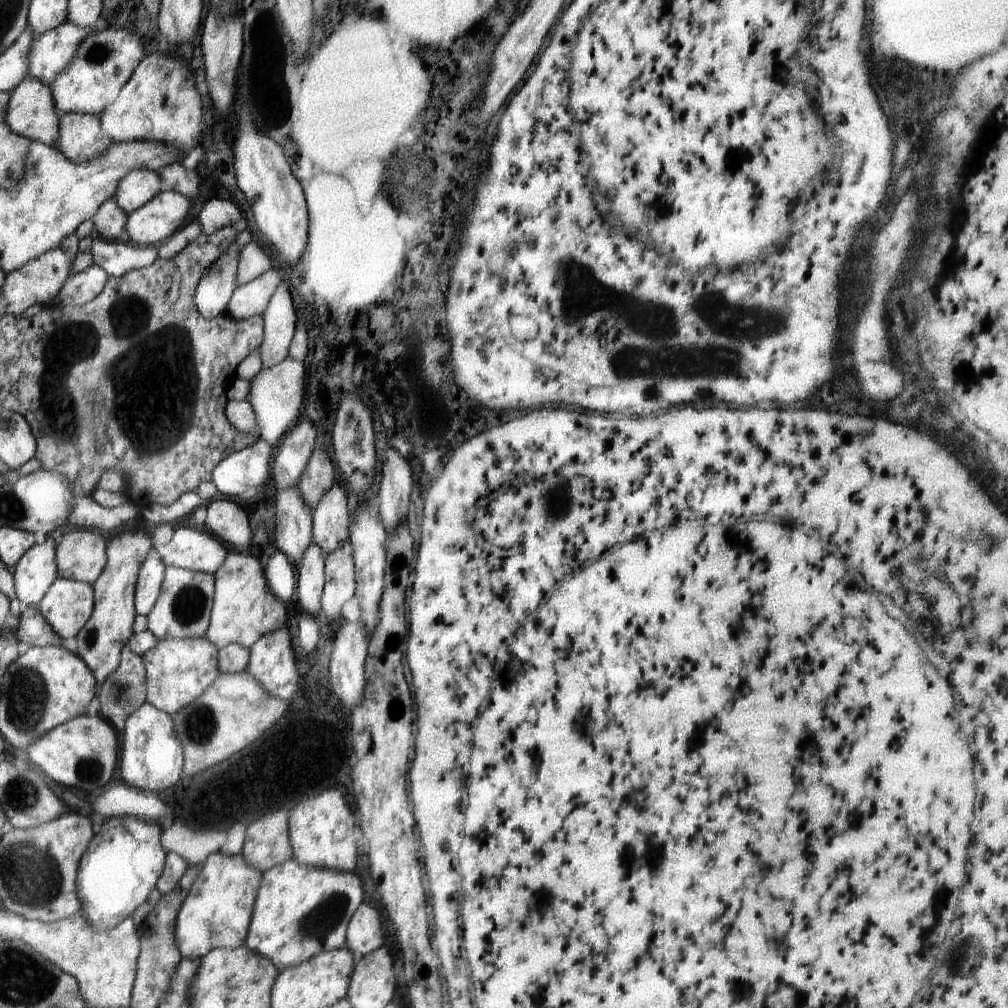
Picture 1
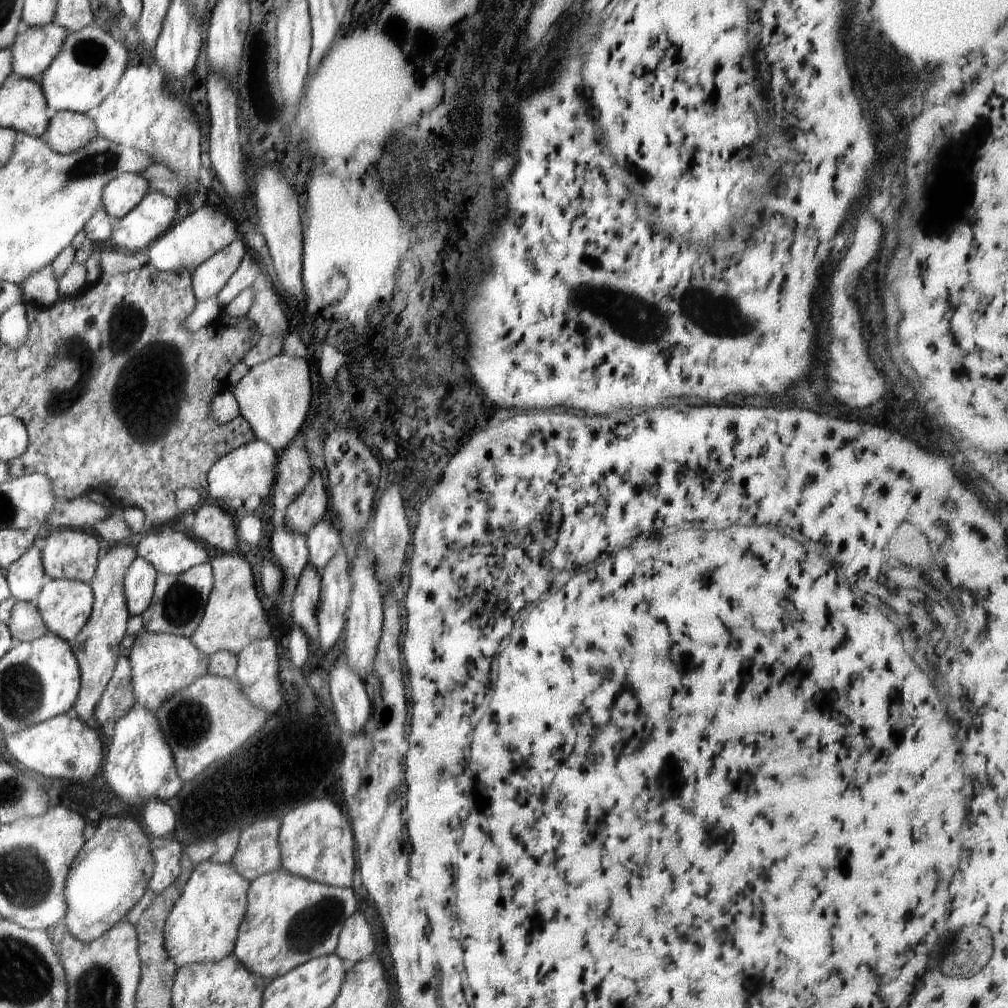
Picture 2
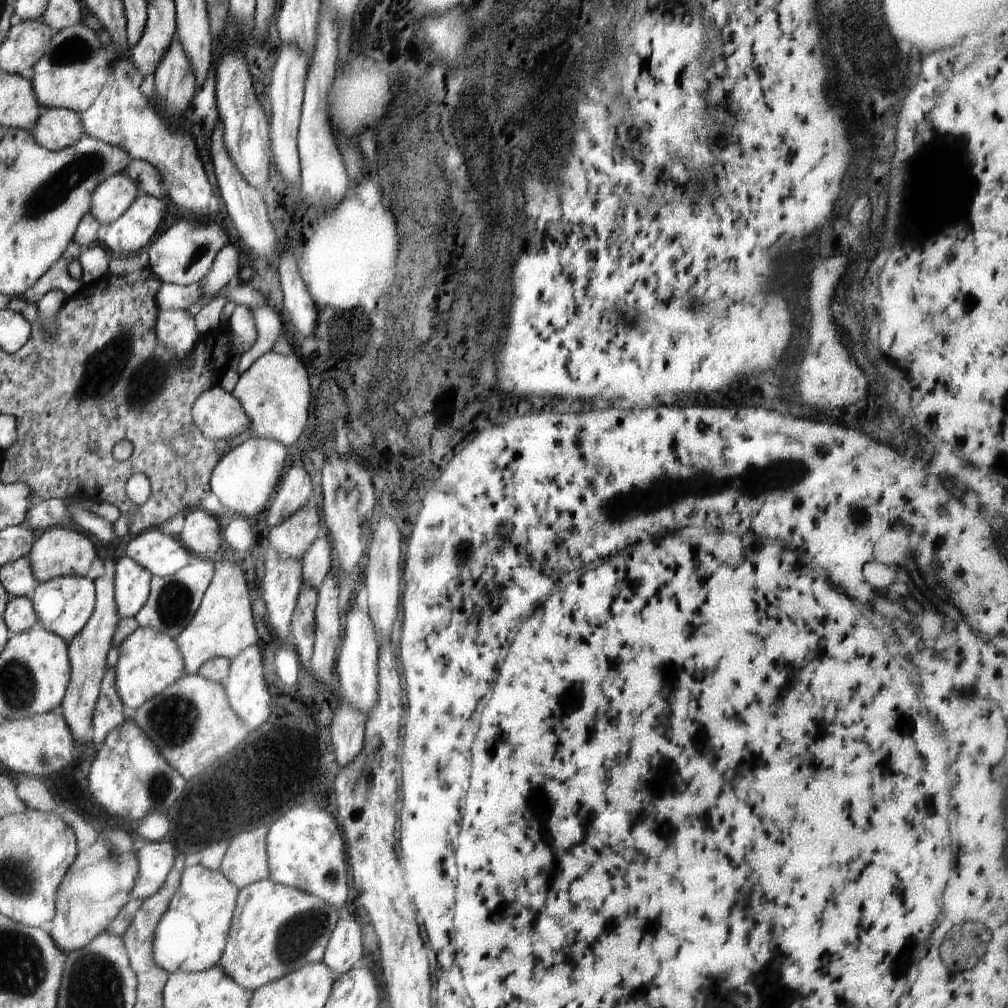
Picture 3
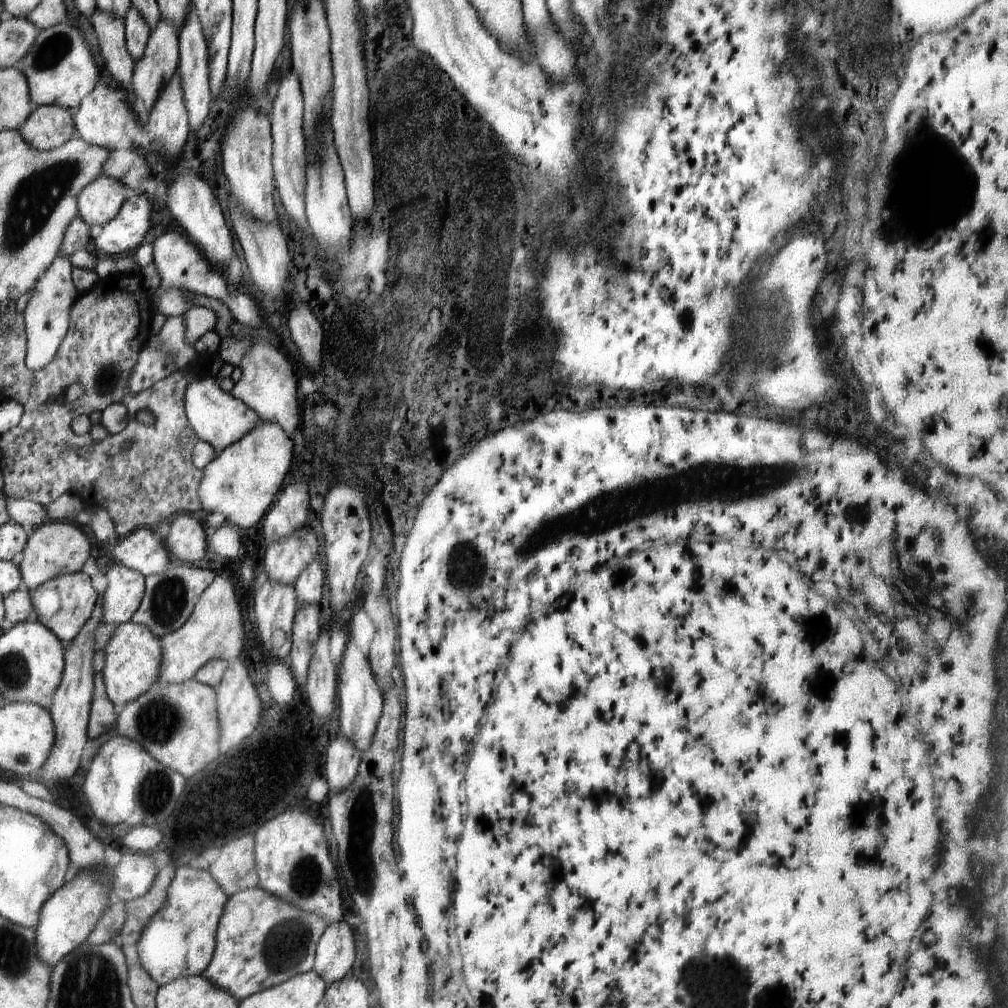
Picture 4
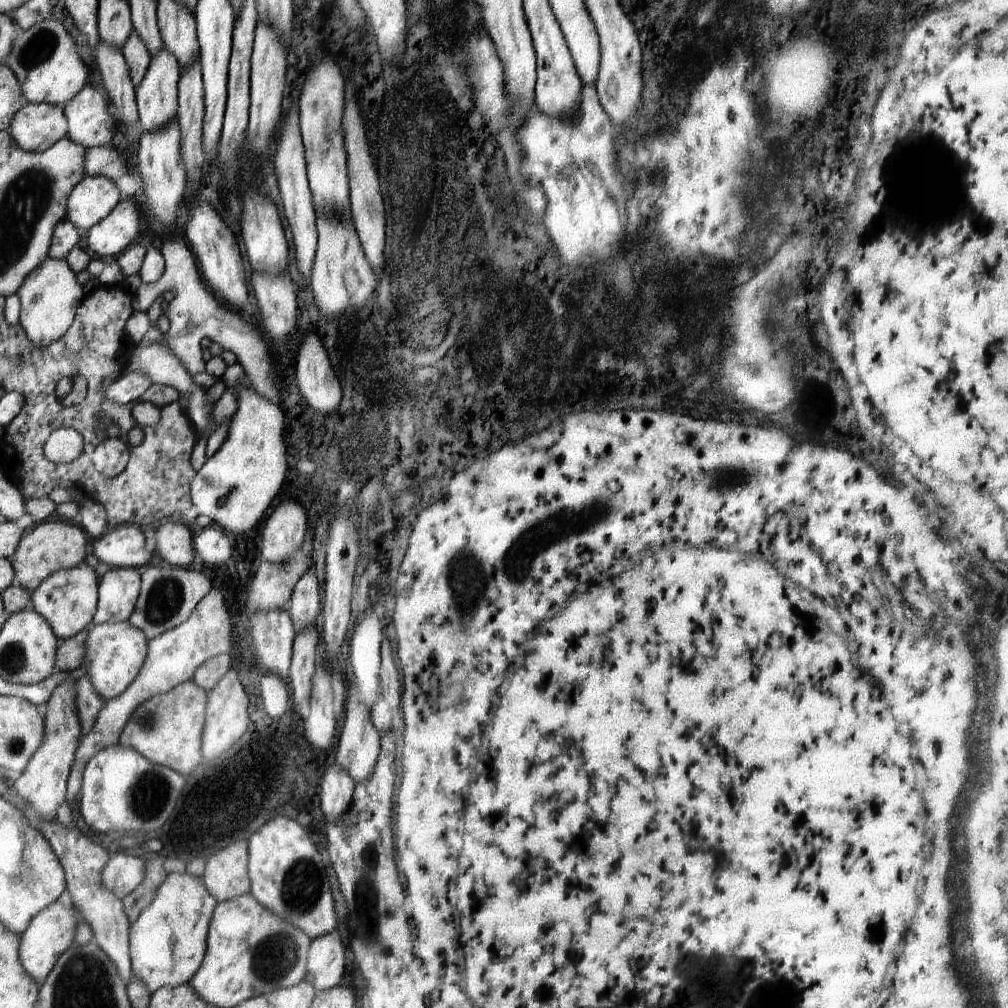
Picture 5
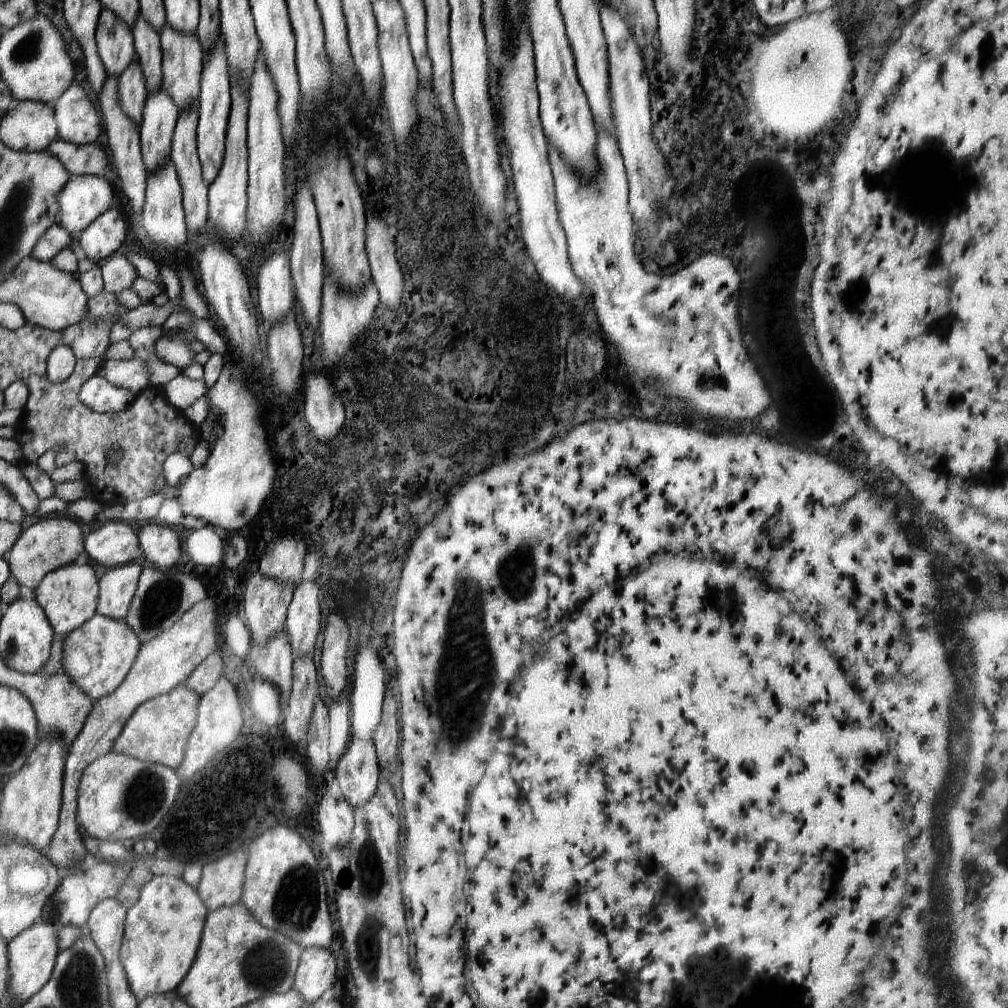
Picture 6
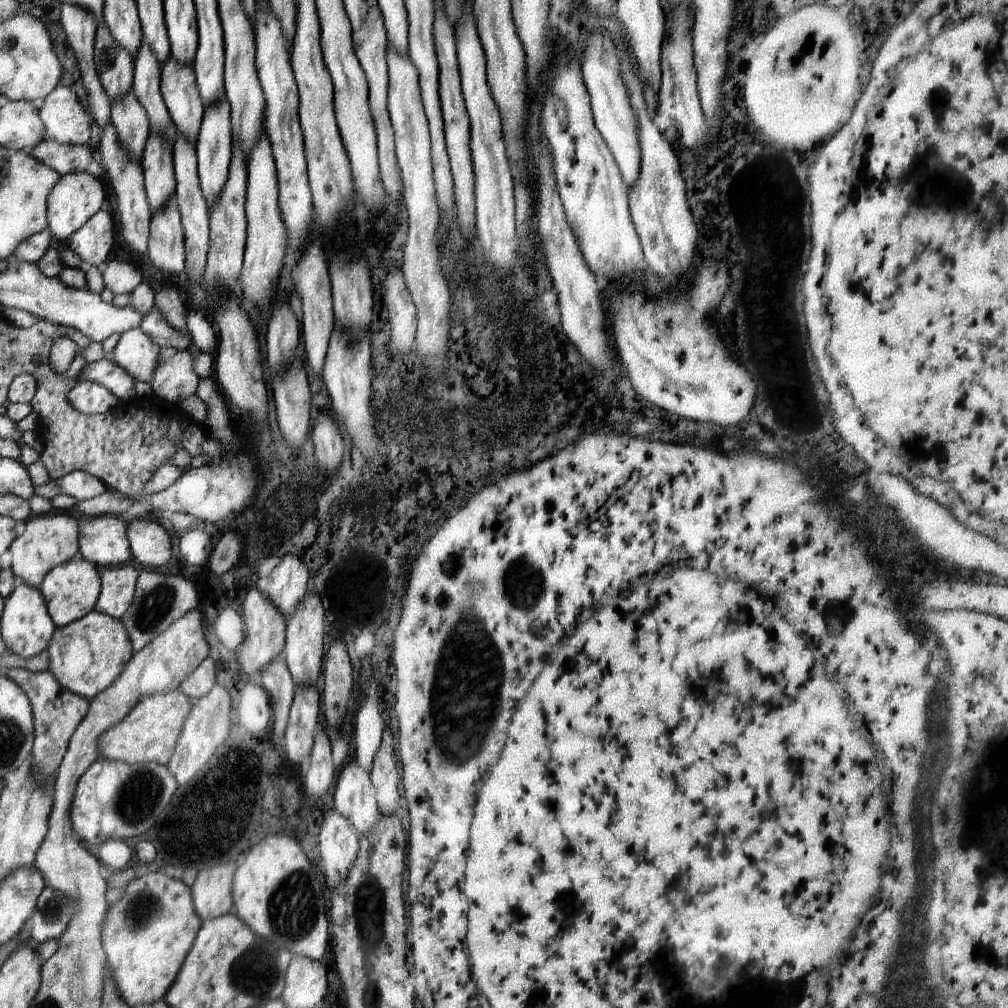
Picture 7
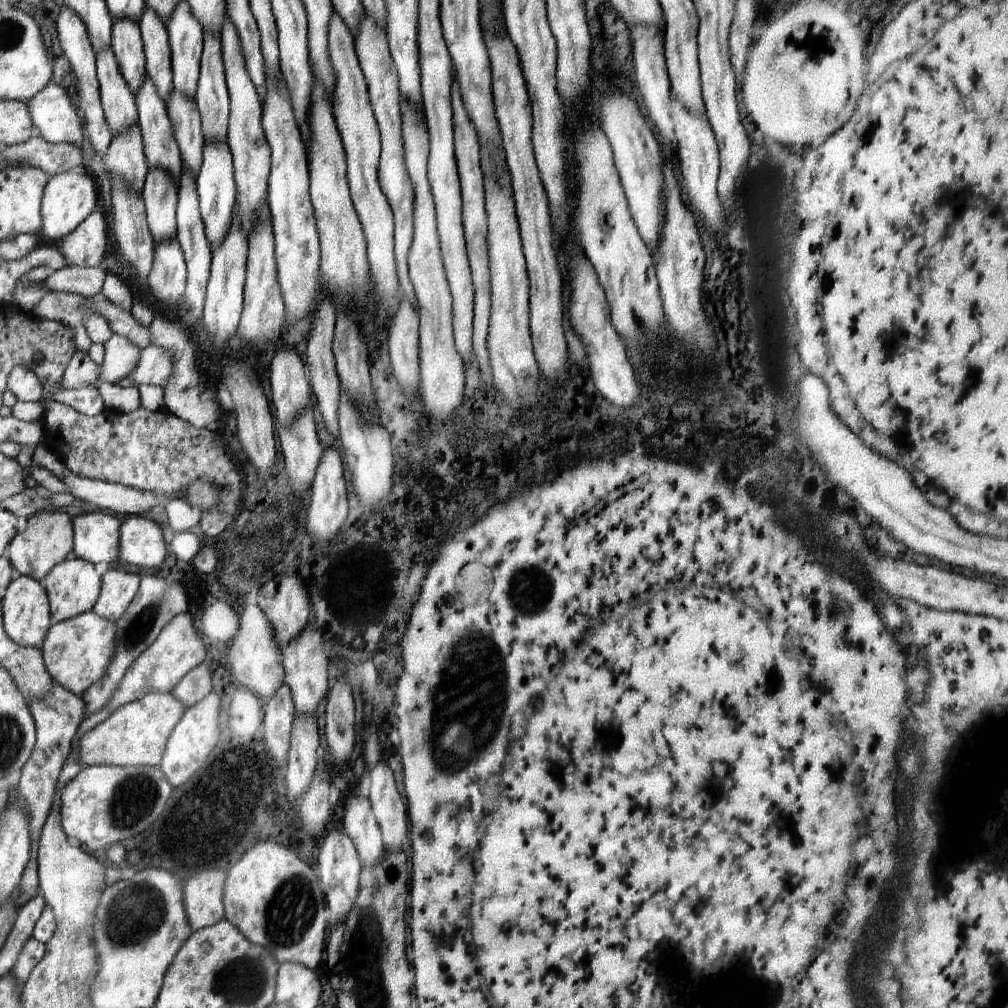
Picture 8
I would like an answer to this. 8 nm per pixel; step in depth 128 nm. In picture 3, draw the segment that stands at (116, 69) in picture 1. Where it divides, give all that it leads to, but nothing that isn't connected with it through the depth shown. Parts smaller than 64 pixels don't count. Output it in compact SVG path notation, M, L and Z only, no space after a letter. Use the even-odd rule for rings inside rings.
M83 24L56 31L50 40L49 49L45 50L45 56L34 65L34 76L30 79L42 106L82 112L97 100L110 70L104 56L106 48L104 44L100 46L94 34L92 29Z

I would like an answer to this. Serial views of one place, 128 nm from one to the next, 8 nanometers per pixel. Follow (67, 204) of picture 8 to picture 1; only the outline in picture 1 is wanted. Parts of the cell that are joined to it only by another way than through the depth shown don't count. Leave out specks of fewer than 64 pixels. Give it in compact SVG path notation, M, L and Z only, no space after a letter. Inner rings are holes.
M135 170L122 178L114 197L116 204L128 214L141 209L152 198L156 198L161 190L162 180L159 172Z

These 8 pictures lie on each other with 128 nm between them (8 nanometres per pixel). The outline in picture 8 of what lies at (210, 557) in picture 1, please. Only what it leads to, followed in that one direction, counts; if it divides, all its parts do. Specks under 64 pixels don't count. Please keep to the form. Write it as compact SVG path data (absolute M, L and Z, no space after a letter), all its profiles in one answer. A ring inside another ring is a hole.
M104 512L74 518L74 556L88 562L116 562L121 558L120 520Z

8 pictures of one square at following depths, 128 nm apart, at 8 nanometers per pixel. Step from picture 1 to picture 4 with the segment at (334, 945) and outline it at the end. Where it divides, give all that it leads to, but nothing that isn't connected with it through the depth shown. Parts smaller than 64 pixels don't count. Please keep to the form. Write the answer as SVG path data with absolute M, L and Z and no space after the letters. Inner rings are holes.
M254 887L237 892L228 897L224 912L220 916L216 932L216 950L208 965L202 972L202 978L208 978L216 988L232 994L236 1000L242 1000L262 990L286 982L296 974L313 970L316 945L329 923L320 916L304 912L282 898L268 894L262 888Z

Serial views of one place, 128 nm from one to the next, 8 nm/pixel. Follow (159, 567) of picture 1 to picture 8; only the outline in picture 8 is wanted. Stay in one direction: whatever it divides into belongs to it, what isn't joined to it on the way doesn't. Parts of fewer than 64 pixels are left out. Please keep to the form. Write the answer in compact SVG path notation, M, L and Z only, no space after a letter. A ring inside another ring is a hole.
M104 561L95 564L102 570L102 594L93 611L102 618L116 622L126 612L140 584L140 576L129 571L108 569Z

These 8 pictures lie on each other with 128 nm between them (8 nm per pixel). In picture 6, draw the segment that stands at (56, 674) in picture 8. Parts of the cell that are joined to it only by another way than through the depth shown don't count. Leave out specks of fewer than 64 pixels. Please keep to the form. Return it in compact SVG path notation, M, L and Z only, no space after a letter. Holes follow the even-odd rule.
M94 614L88 622L66 635L62 652L64 673L92 699L108 697L128 676L140 656L141 640L124 620Z

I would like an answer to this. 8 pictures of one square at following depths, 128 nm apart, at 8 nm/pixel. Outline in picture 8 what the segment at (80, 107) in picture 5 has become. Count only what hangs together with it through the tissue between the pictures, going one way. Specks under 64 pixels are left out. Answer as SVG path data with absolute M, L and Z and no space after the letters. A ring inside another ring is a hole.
M50 82L30 100L30 115L35 134L50 143L82 144L82 122L70 102L66 90Z

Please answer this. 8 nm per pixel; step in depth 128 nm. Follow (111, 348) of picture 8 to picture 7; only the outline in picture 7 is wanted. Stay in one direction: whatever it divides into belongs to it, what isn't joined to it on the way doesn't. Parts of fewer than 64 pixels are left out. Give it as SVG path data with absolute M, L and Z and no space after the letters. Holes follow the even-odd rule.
M144 328L132 329L121 334L109 359L132 378L136 378L136 381L150 384L152 372L158 364L160 349Z

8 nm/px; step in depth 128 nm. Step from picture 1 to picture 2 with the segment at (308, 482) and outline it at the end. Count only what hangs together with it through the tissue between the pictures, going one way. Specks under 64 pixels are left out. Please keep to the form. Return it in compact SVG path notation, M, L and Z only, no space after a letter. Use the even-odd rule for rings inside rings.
M314 470L308 486L286 508L284 524L298 534L307 534L314 522L318 522L318 518L326 514L328 500L329 491L324 485L322 475Z

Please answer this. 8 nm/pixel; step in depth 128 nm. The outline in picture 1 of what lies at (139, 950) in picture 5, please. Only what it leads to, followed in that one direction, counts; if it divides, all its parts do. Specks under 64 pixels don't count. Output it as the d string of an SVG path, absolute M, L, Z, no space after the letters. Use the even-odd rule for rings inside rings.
M209 854L176 916L174 938L181 958L201 959L214 949L244 946L261 882L260 870L246 864L242 854Z

